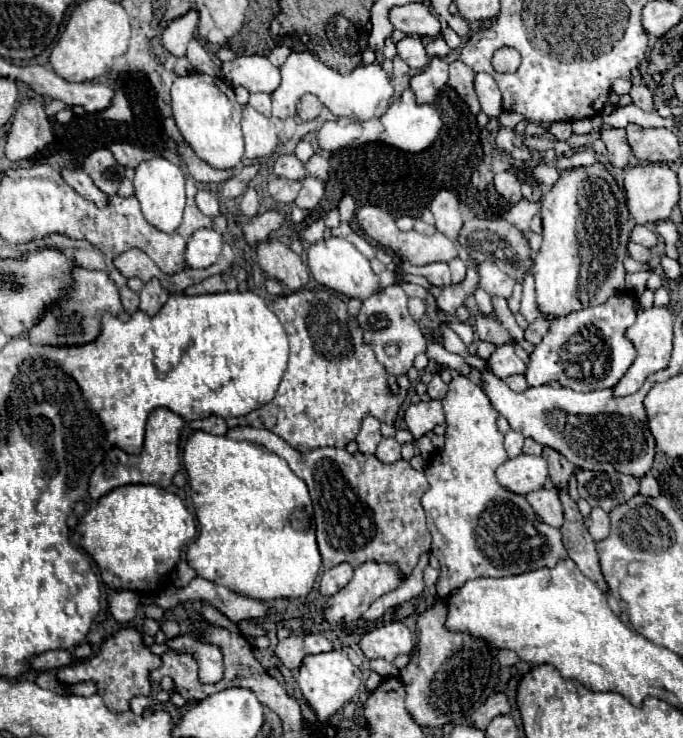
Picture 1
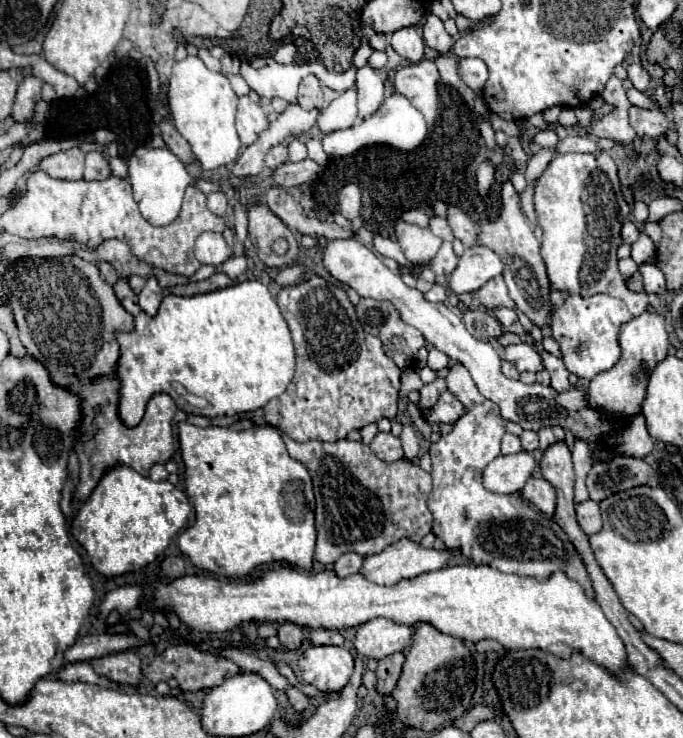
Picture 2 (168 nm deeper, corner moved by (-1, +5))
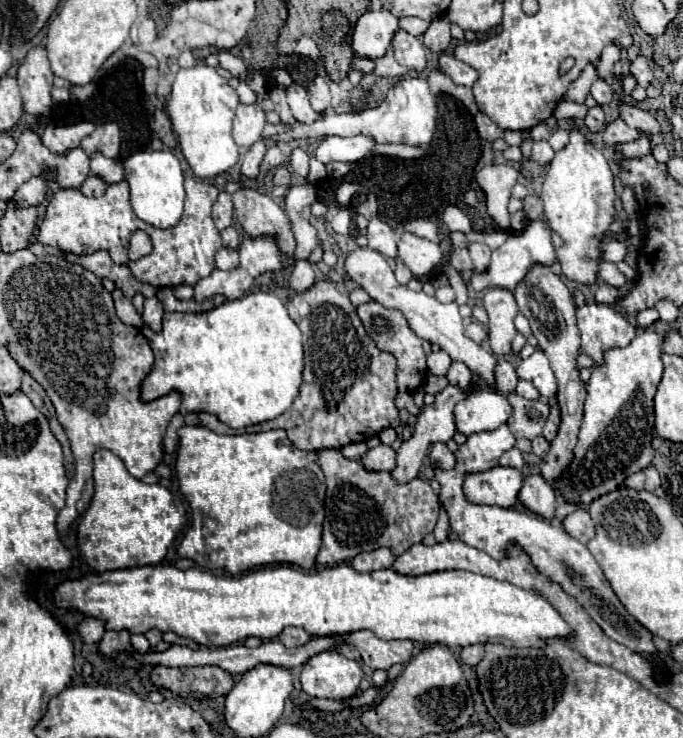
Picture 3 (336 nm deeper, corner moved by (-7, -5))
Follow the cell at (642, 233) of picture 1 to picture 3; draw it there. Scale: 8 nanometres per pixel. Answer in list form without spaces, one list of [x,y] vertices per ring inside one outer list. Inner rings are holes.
[[[608,241],[602,245],[602,261],[618,263],[626,255],[626,241]]]

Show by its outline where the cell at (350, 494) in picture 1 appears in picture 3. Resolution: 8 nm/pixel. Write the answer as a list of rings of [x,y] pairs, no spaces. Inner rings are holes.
[[[334,449],[320,451],[318,463],[326,475],[326,509],[330,509],[324,519],[322,547],[316,557],[318,565],[340,565],[362,551],[374,551],[378,547],[388,547],[394,555],[400,555],[414,543],[420,543],[426,529],[432,533],[440,505],[428,481],[412,479],[410,483],[400,485],[390,477],[390,473],[366,471],[362,463],[348,461]]]

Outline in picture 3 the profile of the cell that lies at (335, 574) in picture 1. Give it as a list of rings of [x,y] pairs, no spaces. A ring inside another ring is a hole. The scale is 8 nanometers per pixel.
[[[380,547],[378,551],[370,551],[370,553],[362,553],[362,555],[356,555],[352,559],[352,567],[360,573],[370,573],[370,571],[378,571],[378,569],[388,569],[392,567],[396,555],[386,549],[386,547]]]

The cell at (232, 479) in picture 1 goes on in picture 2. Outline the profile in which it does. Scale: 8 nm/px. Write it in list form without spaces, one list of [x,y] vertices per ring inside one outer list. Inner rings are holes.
[[[188,421],[178,425],[178,439],[180,439],[180,453],[182,453],[182,461],[186,467],[186,495],[190,504],[194,507],[196,514],[194,525],[189,525],[178,535],[178,547],[180,551],[202,571],[208,571],[216,577],[246,577],[250,573],[254,573],[256,567],[266,565],[266,563],[274,563],[274,561],[286,561],[292,567],[310,571],[312,563],[314,563],[314,543],[316,543],[316,529],[314,529],[314,493],[312,493],[312,479],[308,475],[308,469],[294,461],[280,437],[280,431],[276,427],[270,425],[260,425],[260,427],[252,427],[248,431],[230,431],[224,427],[196,427]]]

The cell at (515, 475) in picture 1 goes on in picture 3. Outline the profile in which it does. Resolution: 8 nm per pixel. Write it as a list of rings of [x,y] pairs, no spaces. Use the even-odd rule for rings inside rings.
[[[496,465],[488,471],[470,473],[464,479],[464,495],[470,503],[476,505],[512,507],[518,499],[522,481],[524,481],[522,471]]]

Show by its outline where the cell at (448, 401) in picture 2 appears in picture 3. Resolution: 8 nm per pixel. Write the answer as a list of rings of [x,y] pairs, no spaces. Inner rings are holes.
[[[480,389],[476,395],[470,395],[466,401],[458,403],[454,415],[456,429],[464,435],[472,435],[480,431],[494,431],[504,425],[512,415],[512,407],[504,395]]]

